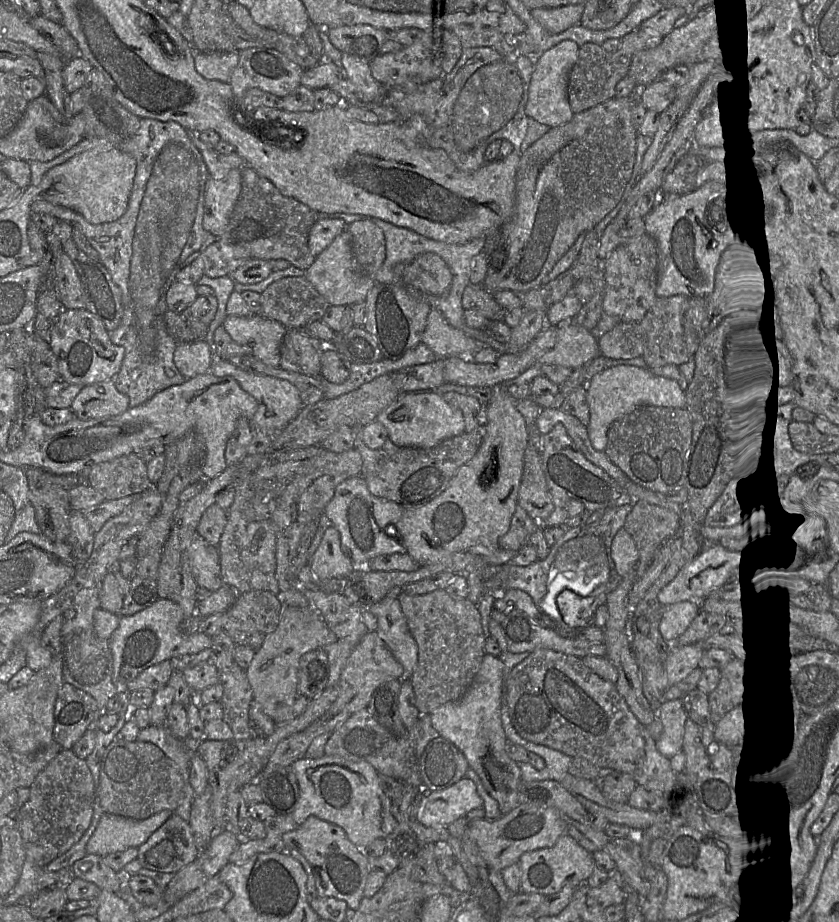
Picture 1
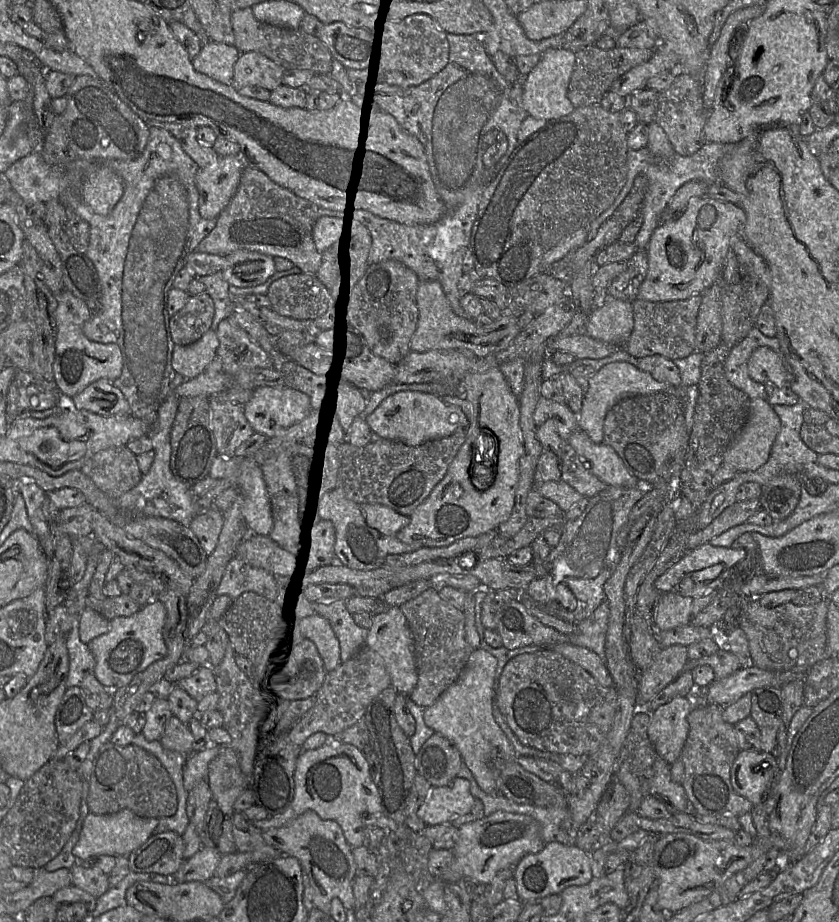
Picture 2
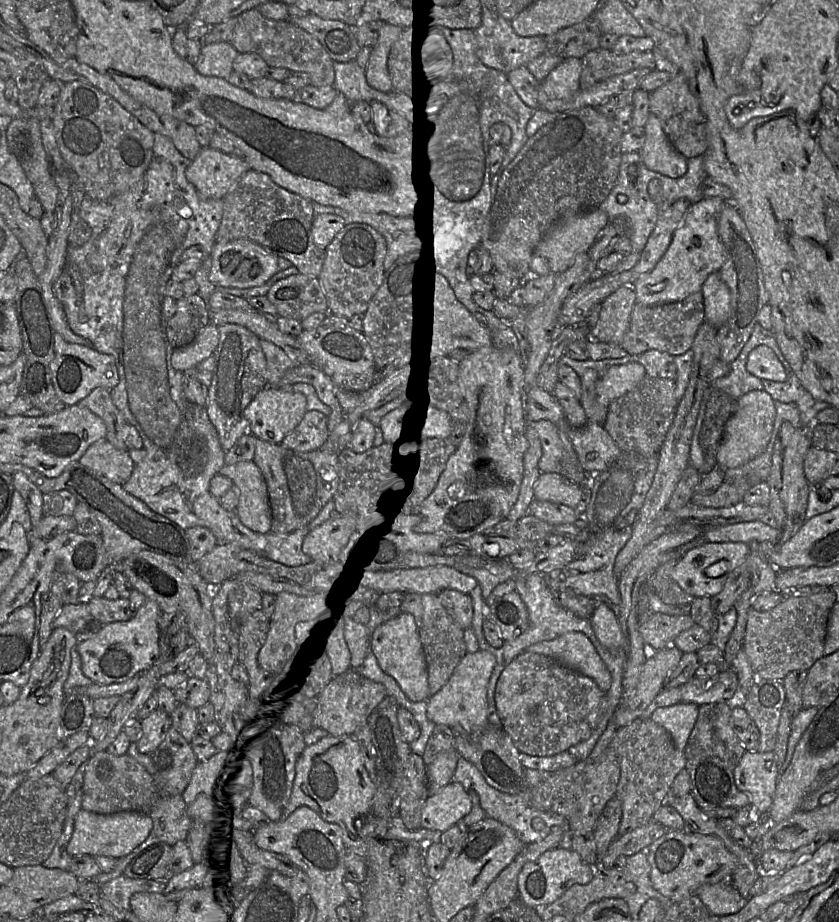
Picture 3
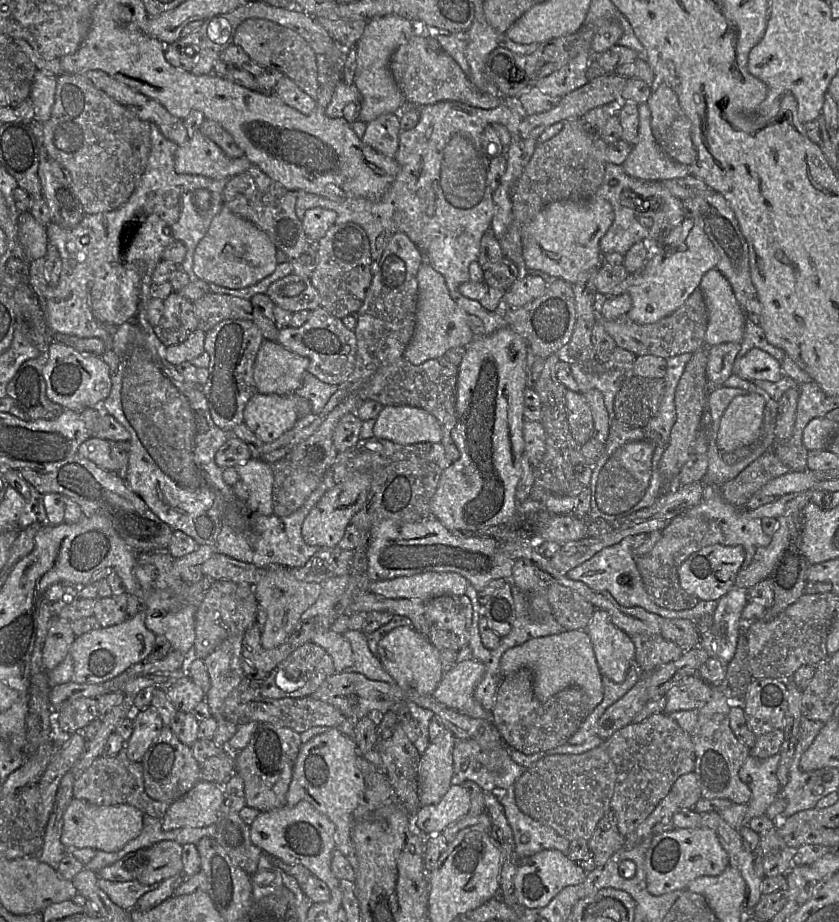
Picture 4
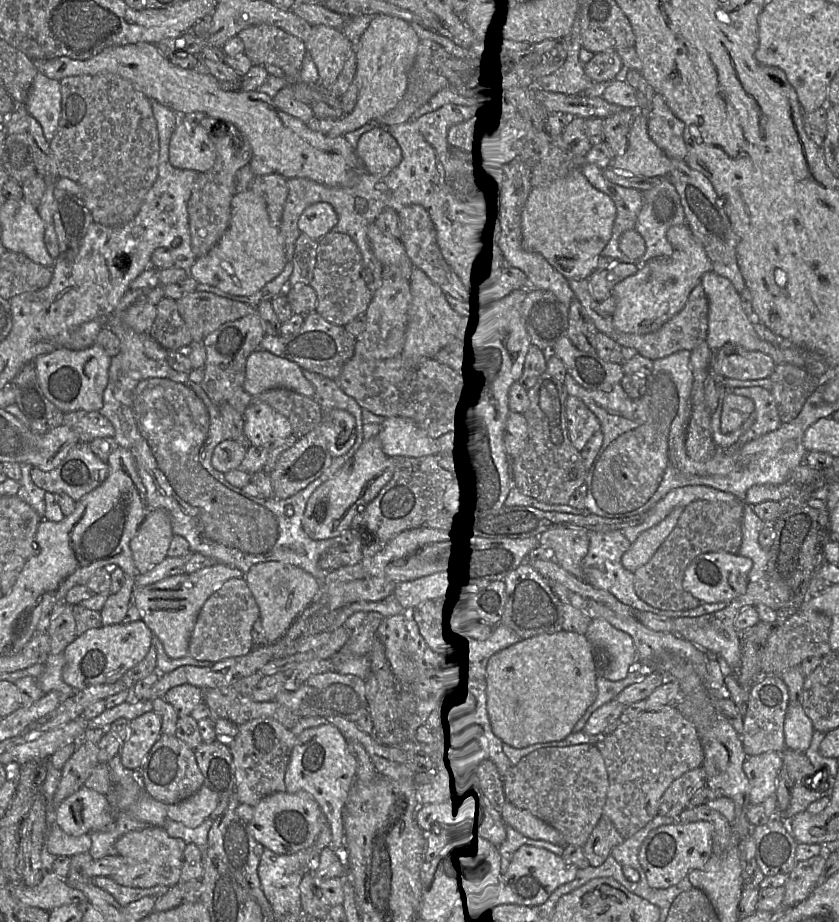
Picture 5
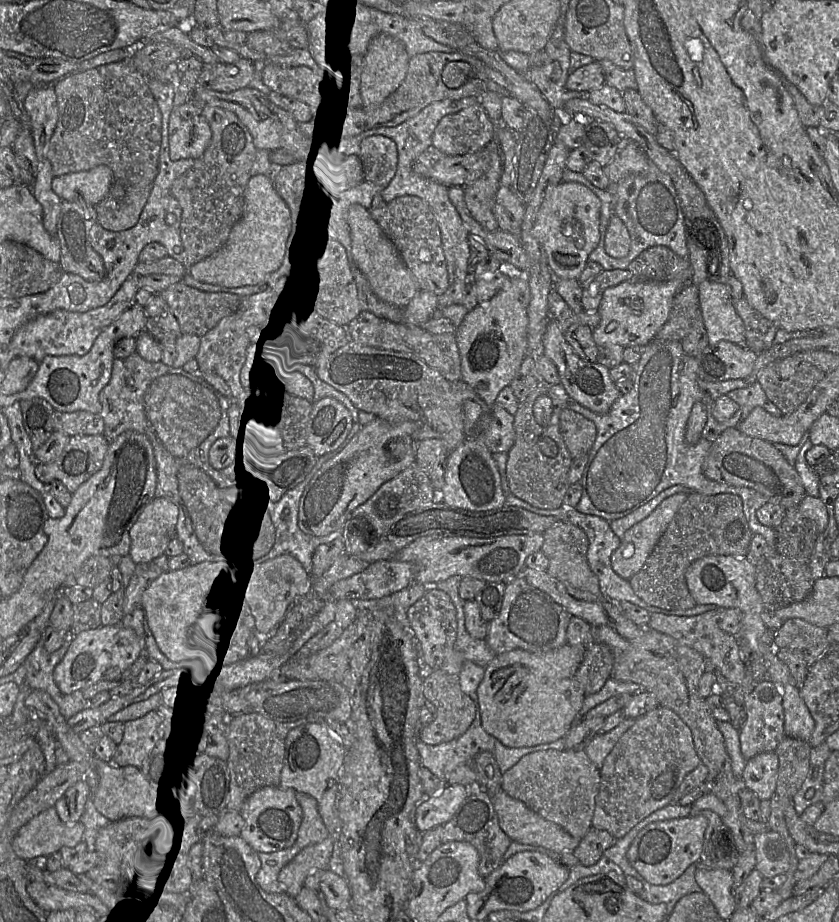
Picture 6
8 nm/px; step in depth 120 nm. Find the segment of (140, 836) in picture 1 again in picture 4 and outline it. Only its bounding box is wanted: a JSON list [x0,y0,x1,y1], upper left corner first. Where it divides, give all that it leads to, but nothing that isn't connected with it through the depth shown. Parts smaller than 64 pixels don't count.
[61,798,143,852]

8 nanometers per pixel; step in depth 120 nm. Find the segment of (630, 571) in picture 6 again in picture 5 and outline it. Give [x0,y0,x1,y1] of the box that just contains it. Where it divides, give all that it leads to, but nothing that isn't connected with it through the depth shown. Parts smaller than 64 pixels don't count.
[622,507,685,572]

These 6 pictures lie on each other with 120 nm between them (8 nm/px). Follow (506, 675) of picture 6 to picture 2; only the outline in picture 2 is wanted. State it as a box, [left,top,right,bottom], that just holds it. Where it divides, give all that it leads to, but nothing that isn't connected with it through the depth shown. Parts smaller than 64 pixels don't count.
[546,642,614,687]

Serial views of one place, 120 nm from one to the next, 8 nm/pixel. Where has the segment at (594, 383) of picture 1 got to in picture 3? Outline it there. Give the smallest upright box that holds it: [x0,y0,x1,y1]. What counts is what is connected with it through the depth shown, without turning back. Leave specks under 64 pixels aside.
[596,361,645,409]

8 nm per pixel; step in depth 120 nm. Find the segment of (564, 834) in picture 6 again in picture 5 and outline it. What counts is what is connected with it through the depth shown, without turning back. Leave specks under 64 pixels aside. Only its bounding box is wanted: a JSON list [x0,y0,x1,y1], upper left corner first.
[501,800,566,846]

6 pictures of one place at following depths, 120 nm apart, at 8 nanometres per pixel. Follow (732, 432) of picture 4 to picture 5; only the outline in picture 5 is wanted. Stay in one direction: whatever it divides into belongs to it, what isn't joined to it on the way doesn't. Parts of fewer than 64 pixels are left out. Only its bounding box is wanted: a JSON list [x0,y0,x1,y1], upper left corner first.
[720,392,755,434]

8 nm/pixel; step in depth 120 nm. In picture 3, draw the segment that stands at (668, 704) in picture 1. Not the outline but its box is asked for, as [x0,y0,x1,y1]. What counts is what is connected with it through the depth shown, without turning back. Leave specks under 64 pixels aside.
[651,703,699,749]

